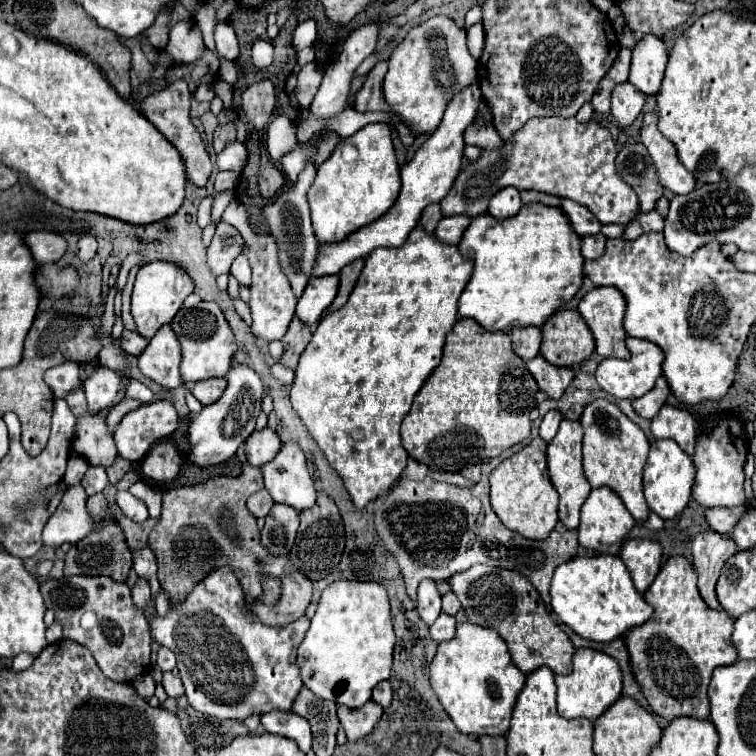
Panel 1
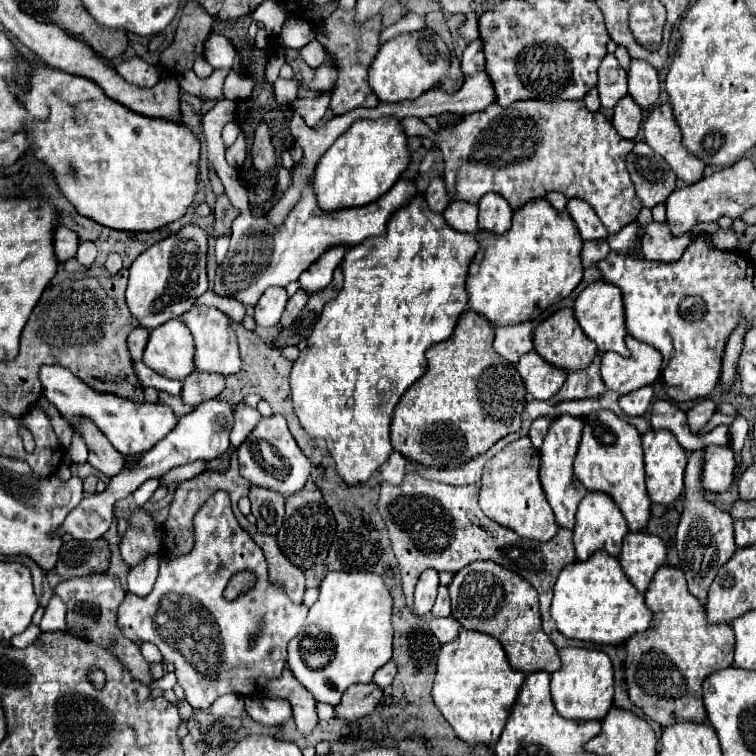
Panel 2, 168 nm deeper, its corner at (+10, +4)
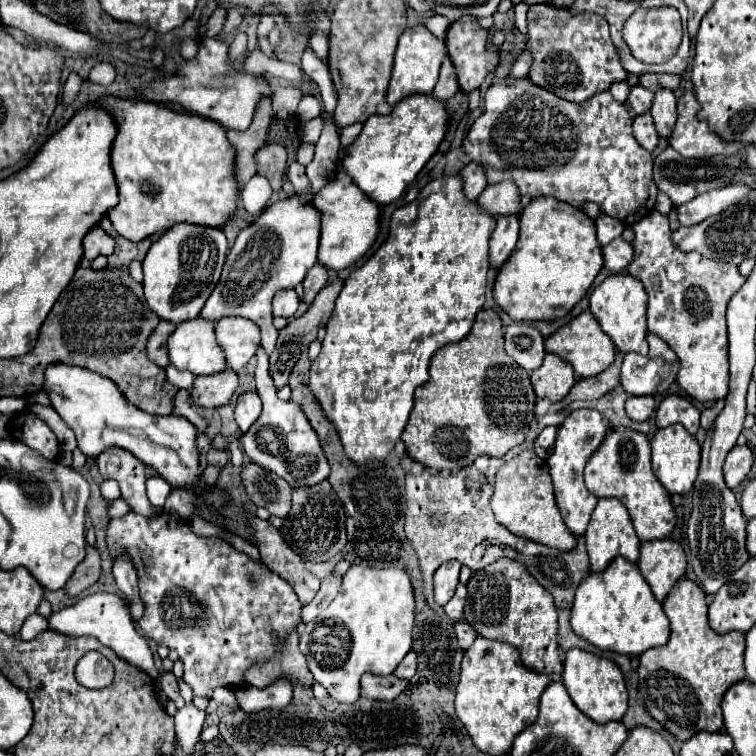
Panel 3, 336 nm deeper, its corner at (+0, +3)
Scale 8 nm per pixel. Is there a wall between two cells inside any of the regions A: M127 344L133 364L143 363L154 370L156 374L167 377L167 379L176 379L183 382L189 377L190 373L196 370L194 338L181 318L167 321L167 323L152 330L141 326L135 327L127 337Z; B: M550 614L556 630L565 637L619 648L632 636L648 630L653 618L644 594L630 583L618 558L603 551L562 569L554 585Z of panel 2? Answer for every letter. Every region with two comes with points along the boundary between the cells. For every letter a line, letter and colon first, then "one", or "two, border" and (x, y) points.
A: two, border (150, 330), (141, 358), (143, 362)
B: one

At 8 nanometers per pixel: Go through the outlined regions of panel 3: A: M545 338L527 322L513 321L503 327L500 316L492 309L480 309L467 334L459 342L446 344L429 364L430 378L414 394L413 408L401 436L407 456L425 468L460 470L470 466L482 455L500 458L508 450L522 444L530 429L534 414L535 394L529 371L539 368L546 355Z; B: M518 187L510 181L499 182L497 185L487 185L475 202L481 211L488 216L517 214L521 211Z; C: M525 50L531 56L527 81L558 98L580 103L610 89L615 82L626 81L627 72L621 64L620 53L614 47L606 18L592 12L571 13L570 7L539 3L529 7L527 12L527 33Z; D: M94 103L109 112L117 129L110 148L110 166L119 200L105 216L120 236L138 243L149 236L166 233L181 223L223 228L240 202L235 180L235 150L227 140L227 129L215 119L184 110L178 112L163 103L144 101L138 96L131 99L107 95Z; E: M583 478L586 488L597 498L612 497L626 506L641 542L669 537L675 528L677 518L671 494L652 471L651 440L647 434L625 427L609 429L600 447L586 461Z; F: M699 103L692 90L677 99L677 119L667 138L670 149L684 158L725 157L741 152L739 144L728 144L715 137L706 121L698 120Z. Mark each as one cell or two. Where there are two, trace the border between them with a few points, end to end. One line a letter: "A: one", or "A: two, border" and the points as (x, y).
A: two, border (505, 327), (504, 350), (528, 371)
B: one
C: one
D: one
E: one
F: one

